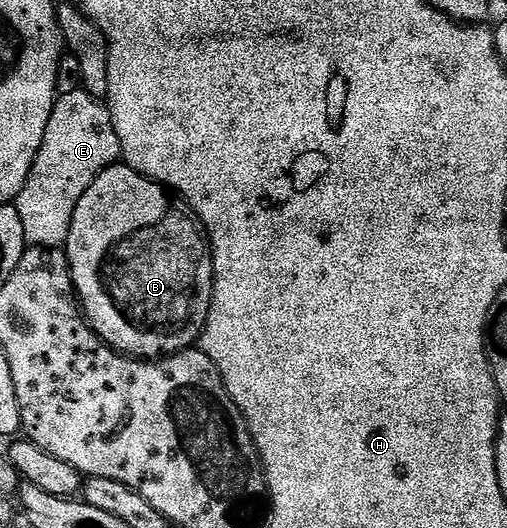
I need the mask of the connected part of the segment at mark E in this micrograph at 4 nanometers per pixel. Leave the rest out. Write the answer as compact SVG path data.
M80 89L76 93L58 95L54 101L52 117L48 117L48 129L44 133L44 141L40 145L40 153L28 173L28 181L24 181L24 189L20 189L16 206L20 213L20 222L24 224L24 237L30 247L61 248L68 241L68 233L72 225L72 217L76 213L76 205L80 205L80 197L96 181L101 171L106 171L119 162L122 150L120 137L116 137L116 129L112 125L109 106L101 98Z

